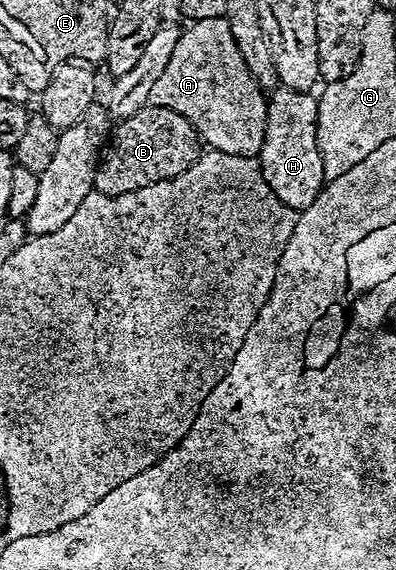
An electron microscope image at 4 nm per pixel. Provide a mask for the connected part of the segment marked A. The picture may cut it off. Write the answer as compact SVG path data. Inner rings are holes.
M228 18L198 19L189 26L193 27L186 29L173 49L173 57L165 73L160 74L159 86L155 92L156 102L175 113L186 115L212 150L232 155L260 156L266 132L271 126L271 103L267 95L265 99L265 91L255 71L249 68L250 60L238 40L234 24Z

